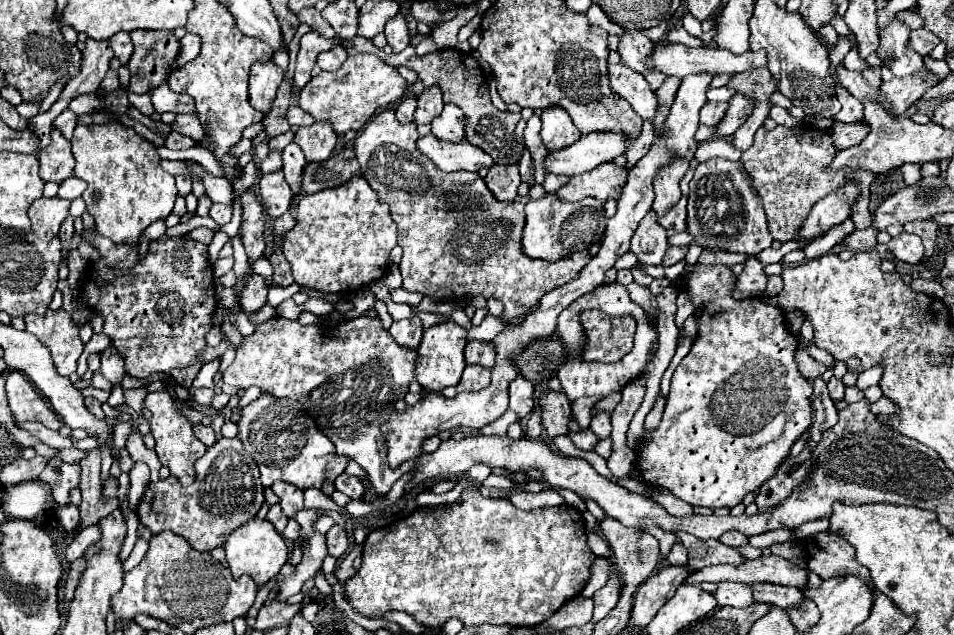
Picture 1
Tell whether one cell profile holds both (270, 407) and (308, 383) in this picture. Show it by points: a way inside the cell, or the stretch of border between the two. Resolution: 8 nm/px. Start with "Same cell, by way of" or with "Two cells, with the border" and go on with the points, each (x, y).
Two cells, with the border (263, 393), (270, 394), (270, 397), (273, 398), (289, 399), (290, 401), (298, 402), (311, 415), (316, 425), (321, 429), (321, 432), (327, 436)

